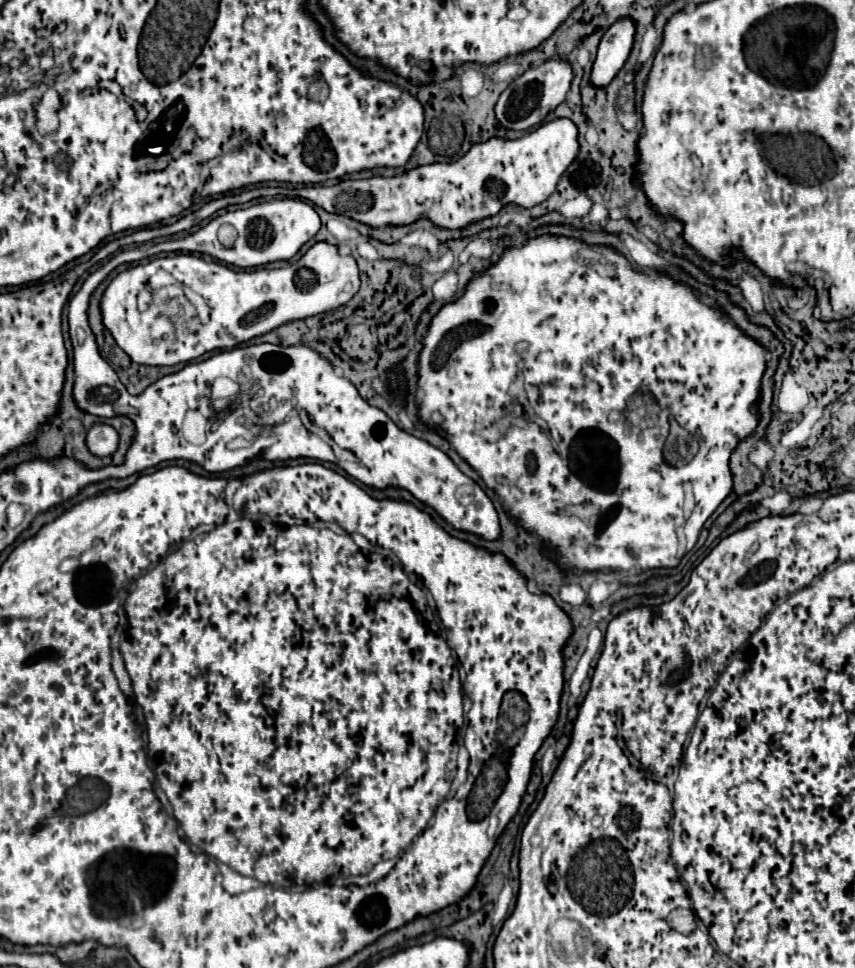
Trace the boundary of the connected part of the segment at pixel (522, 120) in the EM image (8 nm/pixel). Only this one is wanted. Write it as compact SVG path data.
M548 60L536 68L526 70L500 94L494 108L498 122L510 130L528 130L532 126L538 126L558 104L562 104L570 90L570 82L572 68L564 60Z

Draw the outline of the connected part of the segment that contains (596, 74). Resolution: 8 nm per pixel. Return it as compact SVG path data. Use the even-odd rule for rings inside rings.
M622 18L612 24L602 36L596 52L596 60L592 64L590 84L594 88L608 86L614 76L624 66L634 42L634 24L630 18Z

